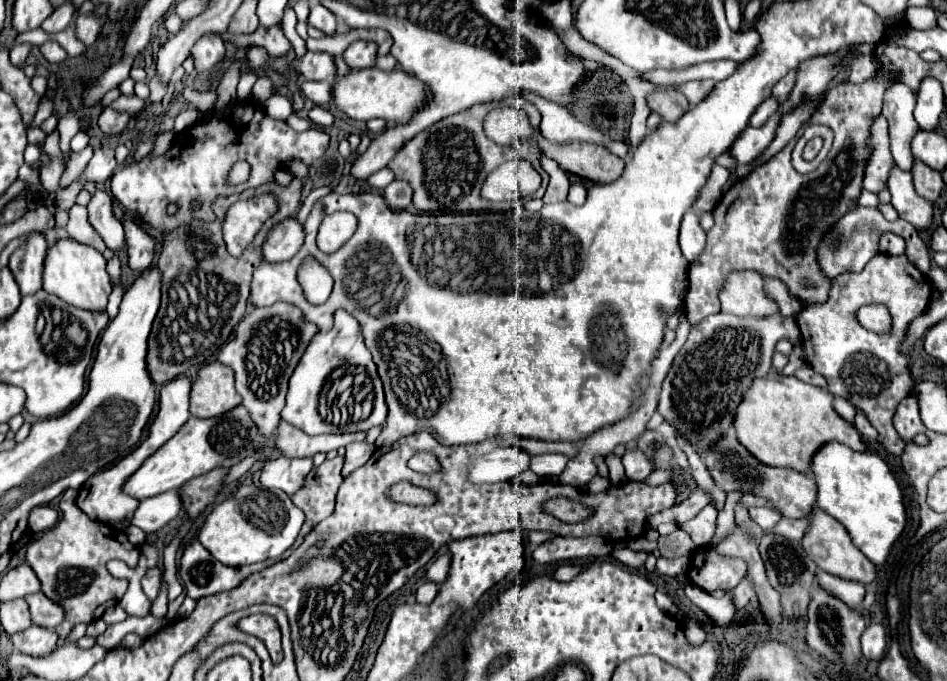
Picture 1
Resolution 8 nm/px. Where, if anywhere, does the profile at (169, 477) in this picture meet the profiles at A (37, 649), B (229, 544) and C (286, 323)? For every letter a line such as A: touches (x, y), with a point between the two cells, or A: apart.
A: apart
B: apart
C: touches (255, 423)

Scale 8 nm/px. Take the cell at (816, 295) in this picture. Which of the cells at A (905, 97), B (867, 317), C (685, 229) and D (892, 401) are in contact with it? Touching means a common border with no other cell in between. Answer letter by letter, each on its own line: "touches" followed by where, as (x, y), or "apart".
A: touches (882, 98)
B: apart
C: touches (702, 251)
D: touches (826, 297)

